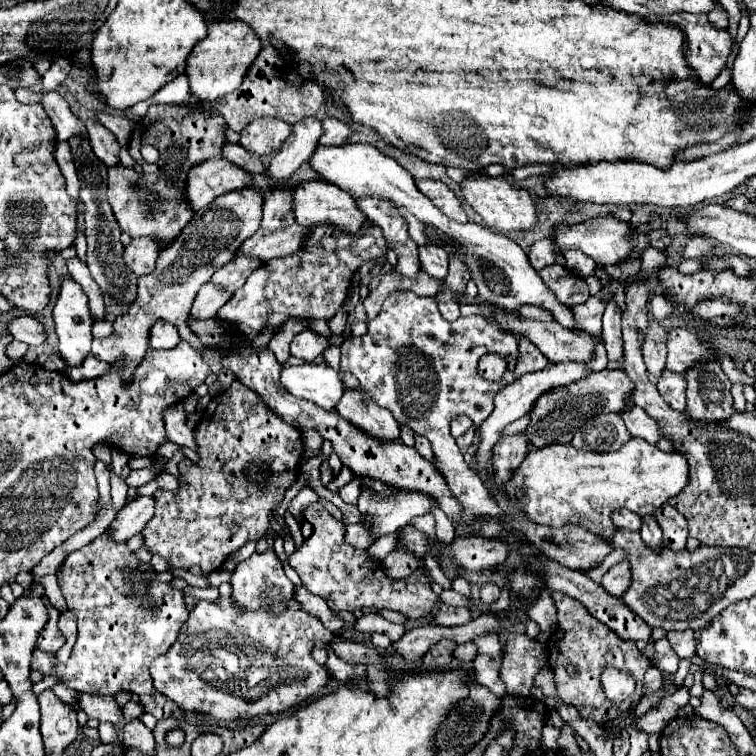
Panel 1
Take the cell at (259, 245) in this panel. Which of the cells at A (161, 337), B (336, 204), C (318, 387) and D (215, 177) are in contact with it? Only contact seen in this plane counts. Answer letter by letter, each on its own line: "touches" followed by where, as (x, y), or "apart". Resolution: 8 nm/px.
A: apart
B: touches (300, 224)
C: apart
D: apart

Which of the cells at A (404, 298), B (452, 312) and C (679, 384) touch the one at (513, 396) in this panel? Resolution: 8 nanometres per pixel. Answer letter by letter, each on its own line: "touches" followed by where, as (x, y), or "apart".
A: touches (496, 394)
B: apart
C: apart

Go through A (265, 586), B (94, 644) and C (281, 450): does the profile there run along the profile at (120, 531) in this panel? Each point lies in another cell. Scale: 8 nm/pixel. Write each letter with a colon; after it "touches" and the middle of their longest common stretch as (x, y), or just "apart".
A: apart
B: touches (114, 538)
C: touches (152, 515)

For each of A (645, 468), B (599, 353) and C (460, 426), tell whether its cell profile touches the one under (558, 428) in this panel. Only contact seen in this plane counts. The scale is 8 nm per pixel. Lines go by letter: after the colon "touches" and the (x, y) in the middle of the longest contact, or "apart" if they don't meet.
A: touches (552, 443)
B: touches (597, 370)
C: apart

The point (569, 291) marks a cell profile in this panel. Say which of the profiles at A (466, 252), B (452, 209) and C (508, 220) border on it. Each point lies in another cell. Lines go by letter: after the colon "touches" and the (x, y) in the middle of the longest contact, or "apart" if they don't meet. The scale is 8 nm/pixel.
A: touches (551, 290)
B: apart
C: apart

